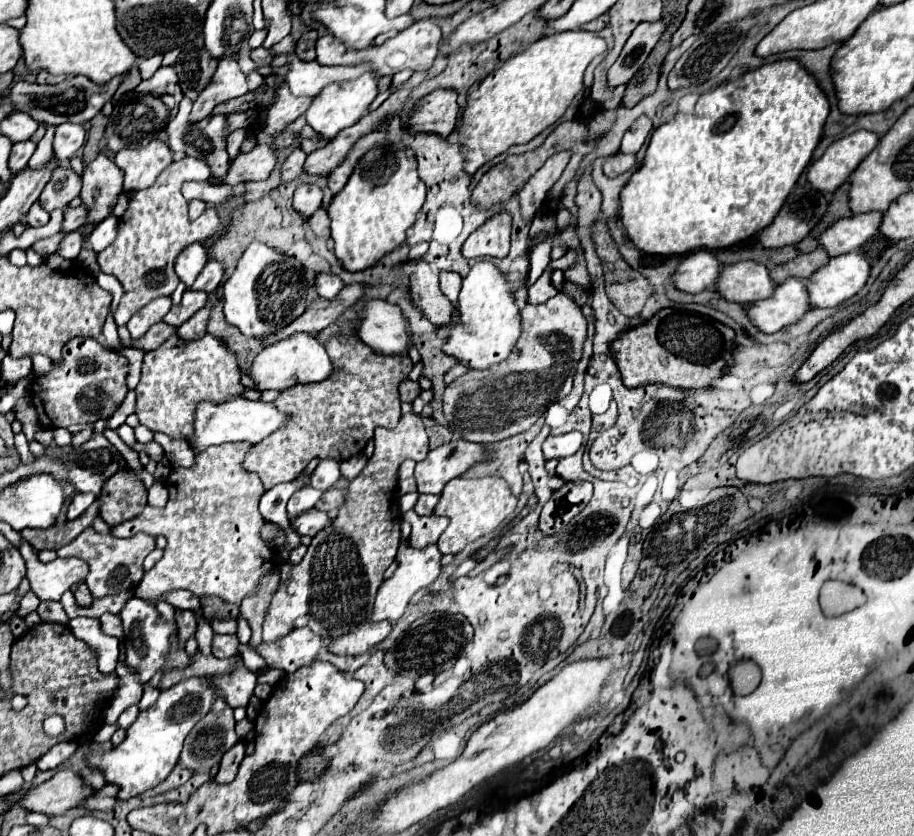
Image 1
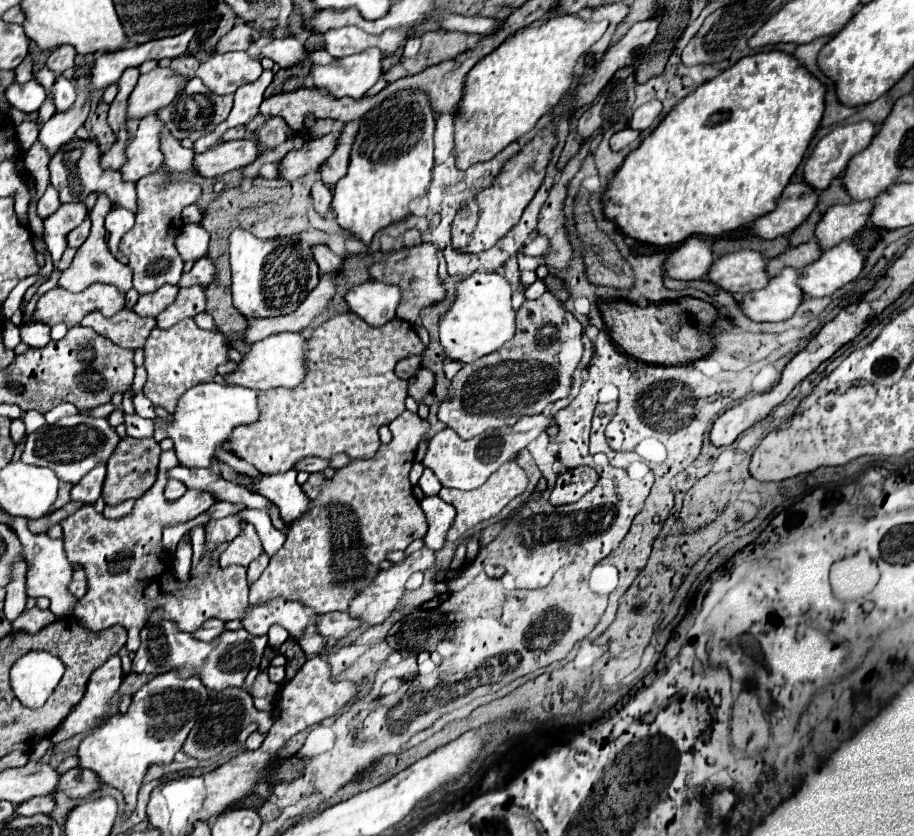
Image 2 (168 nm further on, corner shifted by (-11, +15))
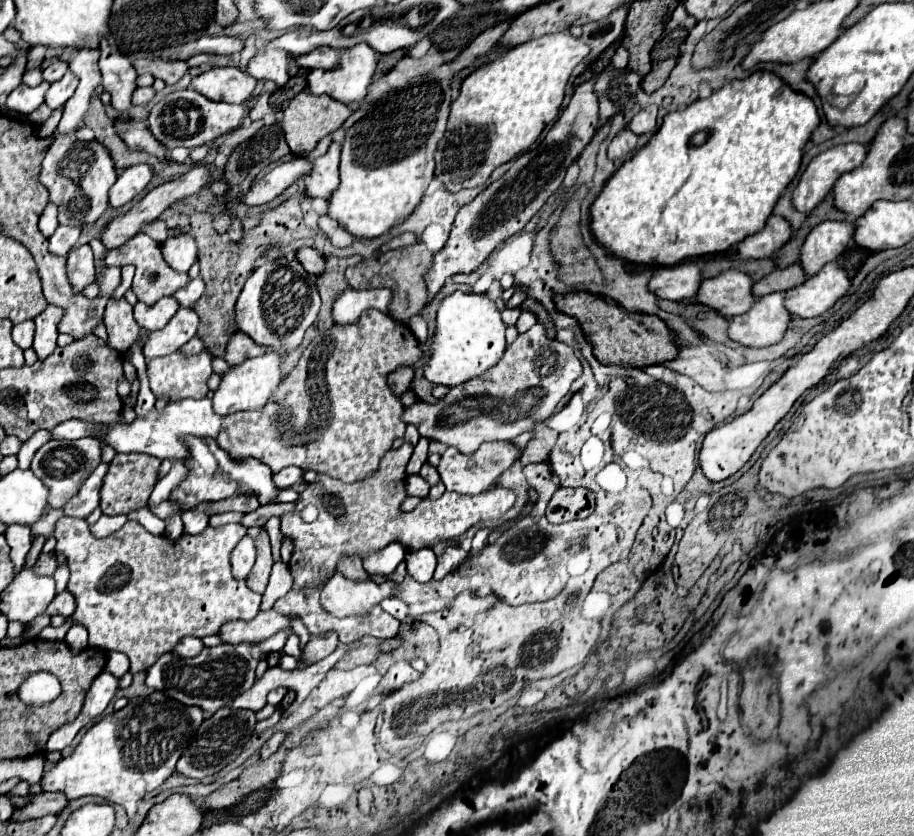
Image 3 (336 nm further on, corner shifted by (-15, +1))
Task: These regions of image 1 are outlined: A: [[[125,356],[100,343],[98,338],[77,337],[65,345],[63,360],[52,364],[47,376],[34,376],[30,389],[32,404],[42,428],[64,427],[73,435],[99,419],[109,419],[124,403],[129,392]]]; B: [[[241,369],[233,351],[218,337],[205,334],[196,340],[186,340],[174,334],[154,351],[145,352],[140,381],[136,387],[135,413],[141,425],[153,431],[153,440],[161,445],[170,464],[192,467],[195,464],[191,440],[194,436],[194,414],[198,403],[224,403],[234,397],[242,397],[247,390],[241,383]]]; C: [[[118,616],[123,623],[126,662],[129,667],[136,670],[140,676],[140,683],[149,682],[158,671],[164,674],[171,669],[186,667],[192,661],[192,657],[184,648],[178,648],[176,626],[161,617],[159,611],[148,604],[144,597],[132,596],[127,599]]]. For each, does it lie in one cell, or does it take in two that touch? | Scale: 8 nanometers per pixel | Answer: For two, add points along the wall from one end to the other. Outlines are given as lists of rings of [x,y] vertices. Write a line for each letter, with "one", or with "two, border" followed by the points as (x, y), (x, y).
A: one
B: two, border (154, 432), (158, 430), (172, 438), (179, 438), (190, 444)
C: one

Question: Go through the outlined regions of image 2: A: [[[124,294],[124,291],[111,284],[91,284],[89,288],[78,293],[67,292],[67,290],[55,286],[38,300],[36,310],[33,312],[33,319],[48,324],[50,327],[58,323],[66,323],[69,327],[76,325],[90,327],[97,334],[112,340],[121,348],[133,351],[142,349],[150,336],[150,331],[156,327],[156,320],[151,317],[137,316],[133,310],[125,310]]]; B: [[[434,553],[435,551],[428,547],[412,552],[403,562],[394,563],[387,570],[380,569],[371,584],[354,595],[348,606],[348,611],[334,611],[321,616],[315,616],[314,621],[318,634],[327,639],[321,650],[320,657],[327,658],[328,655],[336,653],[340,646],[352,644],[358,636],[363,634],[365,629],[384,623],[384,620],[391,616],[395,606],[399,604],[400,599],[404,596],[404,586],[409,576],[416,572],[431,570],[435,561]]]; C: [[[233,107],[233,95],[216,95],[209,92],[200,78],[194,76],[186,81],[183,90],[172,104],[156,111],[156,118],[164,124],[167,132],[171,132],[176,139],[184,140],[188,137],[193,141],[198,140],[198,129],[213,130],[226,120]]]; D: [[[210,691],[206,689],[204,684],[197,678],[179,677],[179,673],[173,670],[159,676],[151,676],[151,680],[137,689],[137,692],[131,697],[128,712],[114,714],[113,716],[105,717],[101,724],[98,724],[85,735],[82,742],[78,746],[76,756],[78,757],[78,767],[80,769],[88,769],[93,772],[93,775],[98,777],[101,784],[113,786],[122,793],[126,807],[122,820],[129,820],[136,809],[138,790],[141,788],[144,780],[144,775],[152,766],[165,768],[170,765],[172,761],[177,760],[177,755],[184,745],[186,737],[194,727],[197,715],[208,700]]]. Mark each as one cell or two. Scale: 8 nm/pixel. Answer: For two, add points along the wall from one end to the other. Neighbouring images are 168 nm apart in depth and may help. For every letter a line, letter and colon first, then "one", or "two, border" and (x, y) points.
A: two, border (124, 310), (112, 316), (103, 315), (98, 310), (90, 311), (79, 322), (80, 324)
B: two, border (347, 611), (359, 622), (358, 626), (342, 637), (327, 639)
C: one
D: one

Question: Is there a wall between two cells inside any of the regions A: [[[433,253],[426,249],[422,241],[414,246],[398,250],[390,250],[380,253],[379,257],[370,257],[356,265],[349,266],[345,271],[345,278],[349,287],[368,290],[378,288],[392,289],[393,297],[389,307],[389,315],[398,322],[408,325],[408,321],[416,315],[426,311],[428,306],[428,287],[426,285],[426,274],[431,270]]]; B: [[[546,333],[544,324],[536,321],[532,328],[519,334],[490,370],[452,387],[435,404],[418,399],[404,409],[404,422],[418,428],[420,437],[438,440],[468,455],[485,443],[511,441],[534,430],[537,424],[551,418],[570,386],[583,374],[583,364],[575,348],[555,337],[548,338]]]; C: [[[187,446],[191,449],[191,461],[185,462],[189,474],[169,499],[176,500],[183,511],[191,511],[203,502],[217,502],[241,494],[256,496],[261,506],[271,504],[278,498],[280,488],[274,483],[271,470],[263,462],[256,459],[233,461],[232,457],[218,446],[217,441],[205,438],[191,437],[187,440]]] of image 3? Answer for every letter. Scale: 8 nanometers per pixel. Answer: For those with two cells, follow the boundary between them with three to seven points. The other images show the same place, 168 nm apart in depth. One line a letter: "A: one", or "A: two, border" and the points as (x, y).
A: one
B: one
C: one

